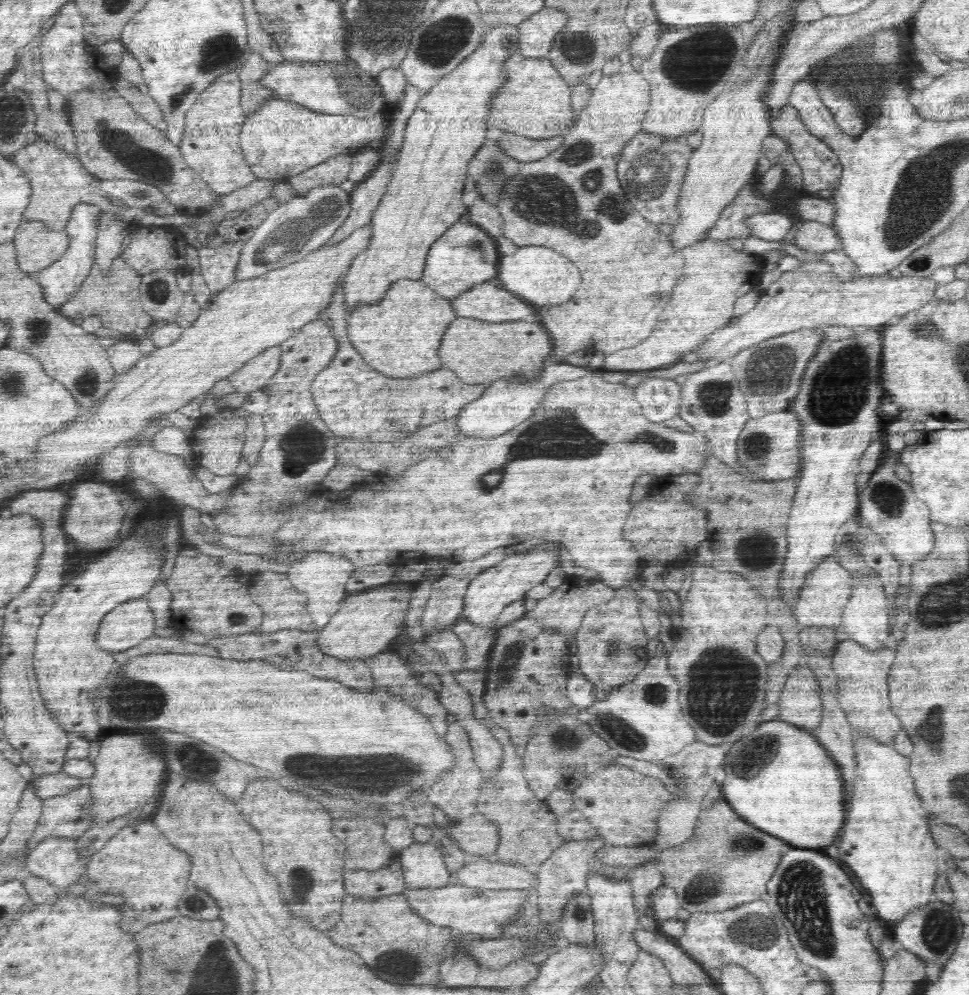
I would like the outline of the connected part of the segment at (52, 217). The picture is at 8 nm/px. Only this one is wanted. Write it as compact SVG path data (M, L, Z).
M36 137L32 142L26 144L26 148L21 148L14 154L14 156L22 156L24 162L18 162L16 158L14 158L14 162L16 162L16 166L20 166L20 170L24 170L30 176L28 180L32 184L32 198L30 198L28 210L24 212L24 218L26 220L40 220L40 222L44 222L44 225L48 226L48 229L62 231L67 226L72 210L78 205L78 202L90 204L109 212L110 206L113 204L102 194L98 186L98 179L83 167L81 160L78 160L78 156L70 156L69 152L62 150L52 142L46 142L43 139L38 140L38 138Z

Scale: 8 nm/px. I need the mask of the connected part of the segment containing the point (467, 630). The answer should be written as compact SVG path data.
M459 618L452 626L456 636L463 642L463 654L465 661L461 666L462 671L477 671L486 655L489 654L494 644L498 627L495 626L474 626L467 620Z

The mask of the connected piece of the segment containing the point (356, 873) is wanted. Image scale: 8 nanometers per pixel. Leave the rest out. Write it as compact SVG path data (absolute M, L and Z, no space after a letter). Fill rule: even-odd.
M399 857L388 860L378 870L344 870L342 874L345 892L358 898L380 899L402 893L407 888Z

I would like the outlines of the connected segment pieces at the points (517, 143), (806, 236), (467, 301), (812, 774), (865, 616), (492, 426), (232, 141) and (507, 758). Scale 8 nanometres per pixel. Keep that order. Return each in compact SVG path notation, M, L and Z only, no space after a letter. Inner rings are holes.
M506 132L500 138L502 152L521 163L534 162L548 156L548 154L554 152L559 146L562 146L562 142L564 142L564 133L562 133L562 136L536 140Z
M798 220L793 228L796 231L794 243L808 253L821 254L842 250L840 237L836 229L818 223L817 221Z
M493 280L474 285L470 290L465 290L449 301L452 308L456 310L456 316L478 318L478 320L486 320L486 322L512 322L512 320L522 320L526 316L532 316L536 312L524 300L509 290L500 288Z
M779 718L758 726L758 734L742 736L726 754L726 778L722 784L724 800L736 811L739 819L764 832L772 832L772 836L778 836L792 846L830 846L846 820L838 766L818 740L800 727L790 726Z
M874 572L870 576L866 576L866 578L868 580L864 580L864 582L854 586L848 606L844 609L844 616L841 618L840 629L848 634L848 638L852 638L854 642L866 646L868 650L880 650L880 648L886 646L888 636L890 636L890 628L888 628L888 604L886 604L888 598L884 594L880 578Z
M561 362L546 366L532 380L516 382L502 379L500 382L494 382L486 388L486 392L483 392L480 398L469 402L460 410L456 417L460 435L476 438L500 436L530 418L544 400L550 386L554 386L556 382L582 378L589 372L589 366L572 366L566 362Z
M237 71L226 72L214 80L186 113L184 138L178 146L185 164L221 196L234 193L257 179L239 143L240 124L244 122L240 90L241 80Z
M493 720L485 727L496 738L496 741L502 744L502 748L506 752L504 754L504 764L498 770L498 780L494 784L482 782L482 792L480 792L480 800L478 800L480 812L486 818L490 818L492 822L496 822L498 824L498 830L500 830L500 844L498 844L493 858L504 863L518 862L520 866L526 866L526 864L540 865L546 862L551 857L551 854L558 847L562 846L566 840L557 833L558 820L556 820L554 813L546 812L548 806L544 802L534 800L536 796L532 794L532 790L528 788L526 778L522 776L522 768L524 768L522 766L523 760L520 760L520 756L516 753L511 742L510 734ZM504 792L506 792L506 798L504 798ZM500 800L504 804L500 804Z

